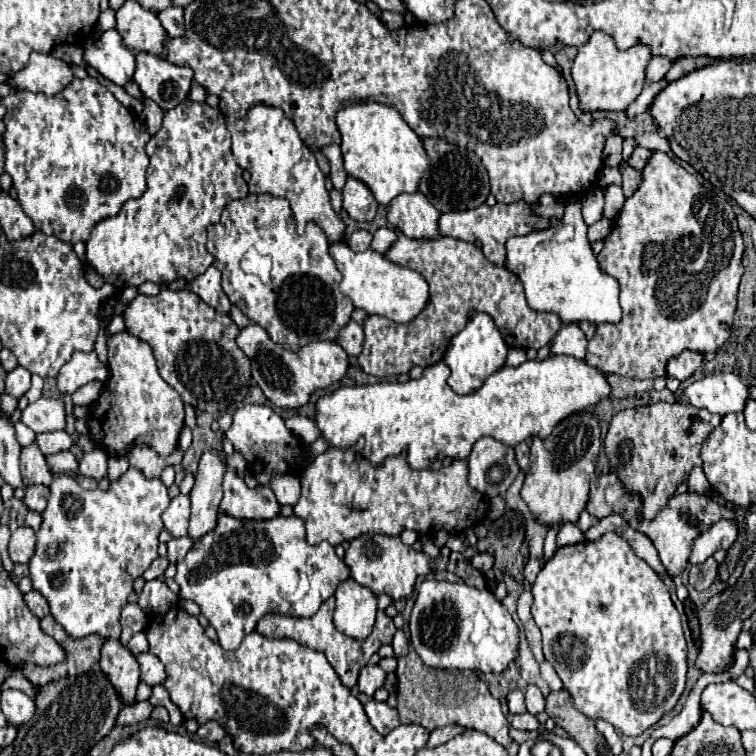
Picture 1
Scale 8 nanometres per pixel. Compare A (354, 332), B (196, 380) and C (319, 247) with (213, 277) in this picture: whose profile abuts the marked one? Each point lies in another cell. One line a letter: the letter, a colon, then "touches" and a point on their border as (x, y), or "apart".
A: apart
B: touches (206, 303)
C: touches (221, 284)

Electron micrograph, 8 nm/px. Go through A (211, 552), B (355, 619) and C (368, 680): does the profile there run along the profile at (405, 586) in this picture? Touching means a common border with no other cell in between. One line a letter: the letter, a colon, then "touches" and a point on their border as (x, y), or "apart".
A: touches (347, 565)
B: touches (363, 586)
C: apart

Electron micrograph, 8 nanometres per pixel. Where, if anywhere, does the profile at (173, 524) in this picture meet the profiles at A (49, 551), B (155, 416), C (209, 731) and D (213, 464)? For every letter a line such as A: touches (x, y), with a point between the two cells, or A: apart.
A: touches (162, 514)
B: apart
C: apart
D: touches (189, 514)

